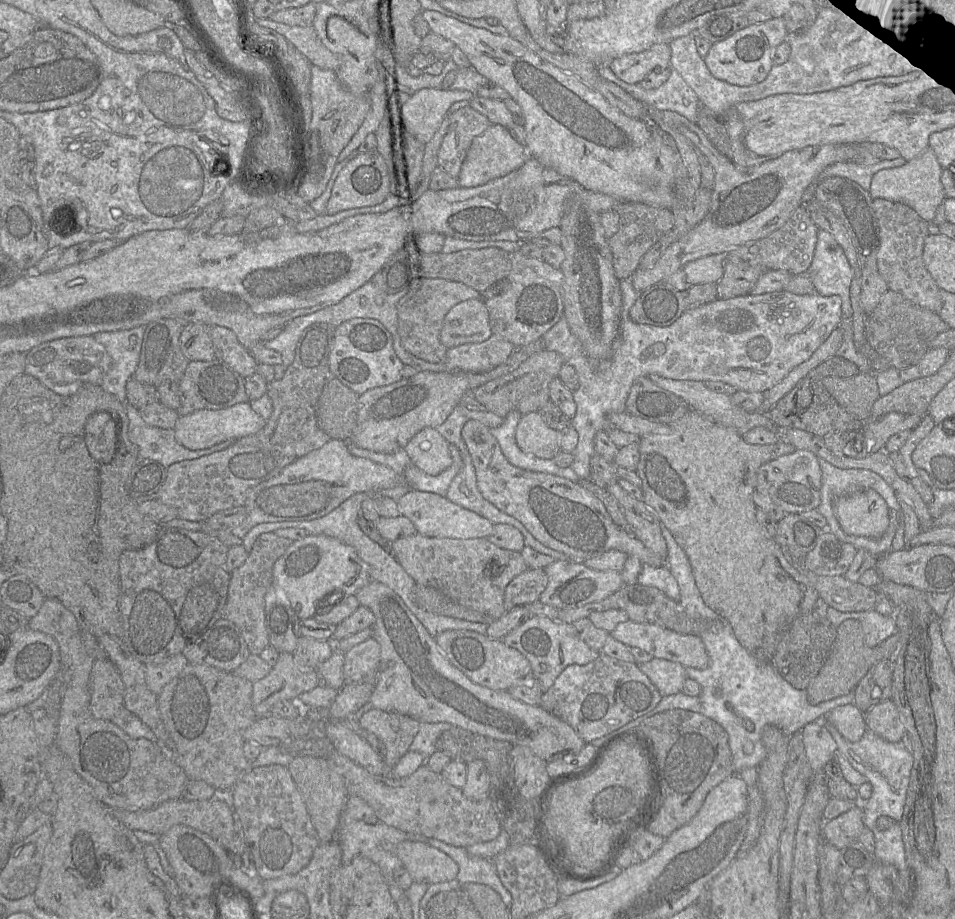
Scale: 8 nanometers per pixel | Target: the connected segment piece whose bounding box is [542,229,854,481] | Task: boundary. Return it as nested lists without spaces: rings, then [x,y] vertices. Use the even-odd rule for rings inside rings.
[[[819,229],[811,265],[806,273],[812,280],[815,292],[799,295],[785,290],[763,294],[739,295],[728,299],[716,299],[684,312],[667,327],[638,324],[631,320],[629,312],[639,293],[630,280],[620,280],[622,294],[622,314],[620,334],[614,343],[610,356],[601,361],[592,360],[582,343],[571,332],[567,319],[560,320],[543,335],[544,350],[559,353],[566,364],[574,367],[579,379],[579,387],[573,392],[576,415],[571,426],[578,433],[578,444],[574,450],[571,465],[579,481],[591,477],[590,460],[596,453],[595,436],[600,430],[607,431],[611,426],[608,415],[626,411],[626,401],[636,378],[657,374],[674,380],[721,381],[737,390],[765,392],[780,382],[794,367],[811,357],[817,348],[840,326],[842,322],[842,299],[850,300],[850,286],[854,271],[842,247],[833,235]]]

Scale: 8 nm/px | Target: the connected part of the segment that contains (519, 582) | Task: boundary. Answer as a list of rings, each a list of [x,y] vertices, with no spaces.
[[[528,569],[519,574],[506,587],[506,611],[538,601],[547,584],[548,576],[544,569]]]

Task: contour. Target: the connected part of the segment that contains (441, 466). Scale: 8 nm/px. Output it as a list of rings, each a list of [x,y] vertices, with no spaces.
[[[426,427],[409,440],[404,450],[413,465],[429,475],[438,475],[452,464],[449,445],[435,428]]]

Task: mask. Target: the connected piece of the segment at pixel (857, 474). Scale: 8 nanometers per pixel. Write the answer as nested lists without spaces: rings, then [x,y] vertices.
[[[818,457],[821,468],[821,502],[817,510],[827,521],[828,525],[836,524],[836,514],[834,511],[835,499],[843,494],[853,493],[860,489],[873,489],[879,493],[887,503],[890,510],[896,512],[901,510],[893,488],[877,473],[867,469],[842,469],[838,468],[824,458]]]

